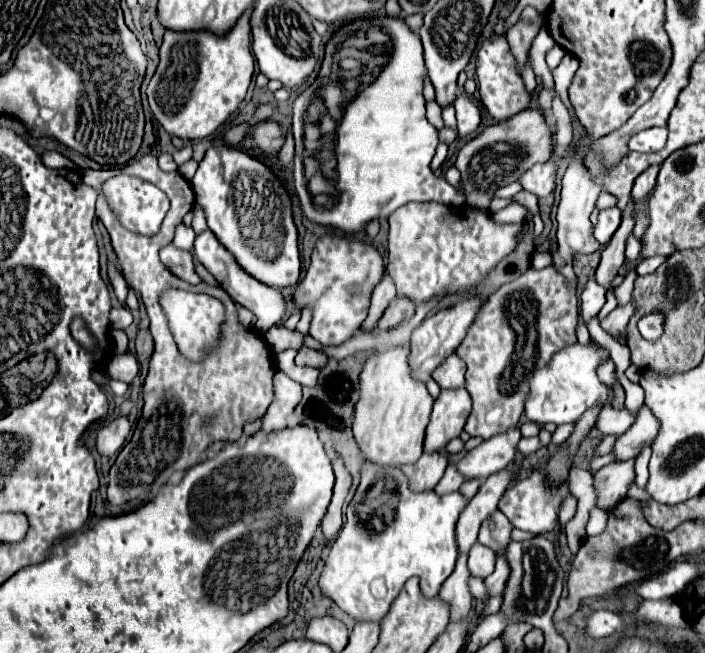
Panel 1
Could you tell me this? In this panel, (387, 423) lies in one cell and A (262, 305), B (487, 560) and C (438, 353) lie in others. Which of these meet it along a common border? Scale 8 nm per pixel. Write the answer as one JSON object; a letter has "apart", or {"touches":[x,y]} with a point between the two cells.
{"A":"apart","B":"apart","C":{"touches":[410,368]}}

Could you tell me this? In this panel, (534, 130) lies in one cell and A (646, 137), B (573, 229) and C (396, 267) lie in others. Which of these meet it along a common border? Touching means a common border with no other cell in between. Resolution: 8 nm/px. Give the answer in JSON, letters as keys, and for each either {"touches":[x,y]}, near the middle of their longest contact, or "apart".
{"A":"apart","B":"apart","C":{"touches":[476,207]}}

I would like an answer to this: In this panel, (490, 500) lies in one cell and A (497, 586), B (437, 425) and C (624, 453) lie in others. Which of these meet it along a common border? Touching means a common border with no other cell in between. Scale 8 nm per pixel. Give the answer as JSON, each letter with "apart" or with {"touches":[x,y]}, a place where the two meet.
{"A":"apart","B":"apart","C":"apart"}

